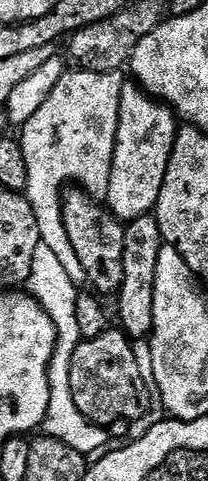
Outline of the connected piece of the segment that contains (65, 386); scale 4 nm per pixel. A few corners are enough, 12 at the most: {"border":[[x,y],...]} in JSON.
{"border":[[42,243],[28,294],[57,330],[43,431],[103,461],[111,440],[71,397],[79,287]]}

